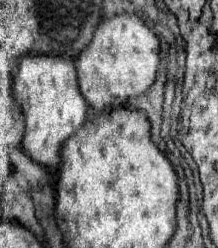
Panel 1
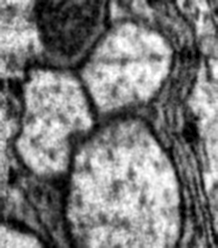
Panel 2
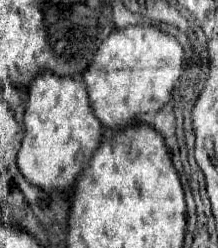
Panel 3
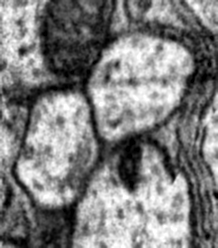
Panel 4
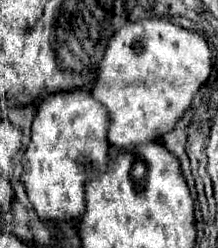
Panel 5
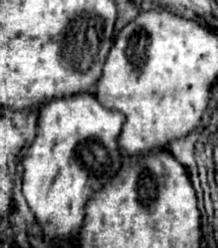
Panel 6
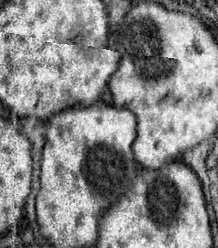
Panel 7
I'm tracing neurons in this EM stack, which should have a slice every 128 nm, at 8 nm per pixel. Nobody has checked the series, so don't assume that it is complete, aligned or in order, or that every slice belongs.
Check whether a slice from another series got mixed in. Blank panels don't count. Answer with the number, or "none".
none

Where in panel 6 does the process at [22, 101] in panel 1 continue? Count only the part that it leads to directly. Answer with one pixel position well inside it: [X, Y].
[77, 150]

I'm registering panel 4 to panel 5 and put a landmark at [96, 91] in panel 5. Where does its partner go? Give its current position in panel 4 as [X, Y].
[91, 96]

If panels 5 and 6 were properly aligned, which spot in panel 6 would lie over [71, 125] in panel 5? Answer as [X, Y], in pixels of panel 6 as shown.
[73, 118]

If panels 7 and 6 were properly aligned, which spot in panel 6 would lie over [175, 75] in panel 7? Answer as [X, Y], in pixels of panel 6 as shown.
[167, 73]

